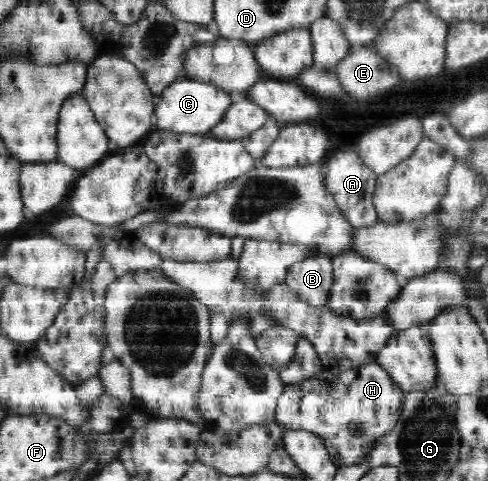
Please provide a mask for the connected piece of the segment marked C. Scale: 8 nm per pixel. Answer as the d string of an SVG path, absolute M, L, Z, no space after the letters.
M175 79L158 96L155 104L156 130L173 130L174 132L198 134L214 128L231 107L229 93L214 86L213 83L200 82L198 79Z

